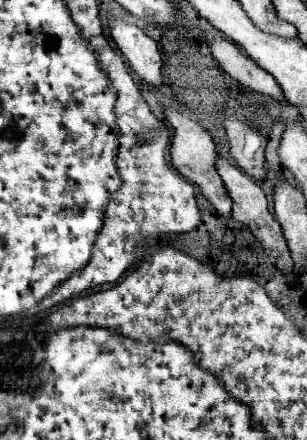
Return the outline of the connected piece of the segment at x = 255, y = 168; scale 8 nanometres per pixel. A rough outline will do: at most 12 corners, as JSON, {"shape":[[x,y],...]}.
{"shape":[[225,119],[229,153],[253,179],[265,179],[267,139]]}

